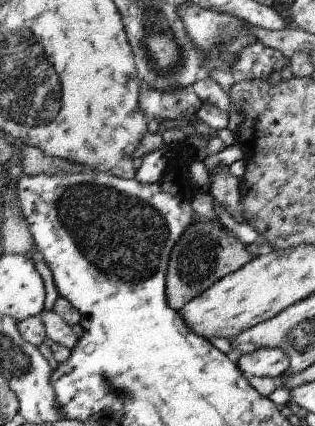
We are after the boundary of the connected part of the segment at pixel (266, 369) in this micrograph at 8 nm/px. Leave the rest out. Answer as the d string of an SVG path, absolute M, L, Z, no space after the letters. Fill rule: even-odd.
M255 349L253 353L239 355L237 365L242 373L248 377L271 377L275 380L283 376L290 361L283 349Z

